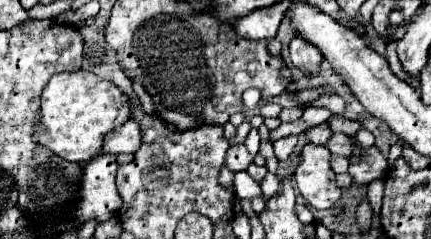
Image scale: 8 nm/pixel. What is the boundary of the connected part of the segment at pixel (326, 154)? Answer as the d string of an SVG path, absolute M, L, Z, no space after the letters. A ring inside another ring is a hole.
M304 145L302 163L294 173L294 181L300 195L314 209L330 209L342 195L330 169L330 151L324 145Z

